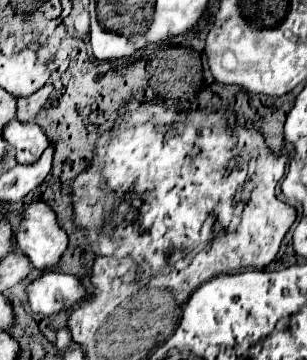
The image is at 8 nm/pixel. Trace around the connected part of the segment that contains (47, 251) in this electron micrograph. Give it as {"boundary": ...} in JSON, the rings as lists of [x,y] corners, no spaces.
{"boundary":[[[44,201],[32,203],[22,215],[16,243],[38,271],[50,271],[68,249],[68,235],[58,225],[56,213]]]}

